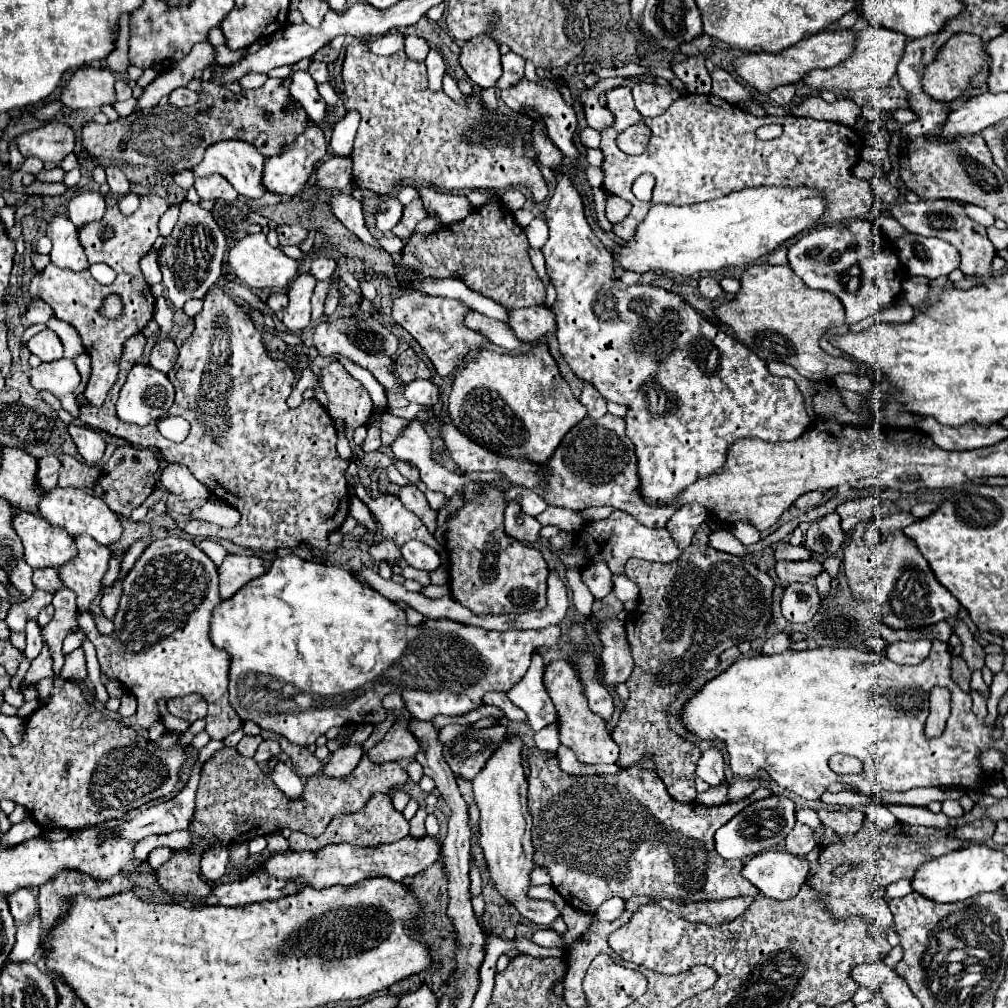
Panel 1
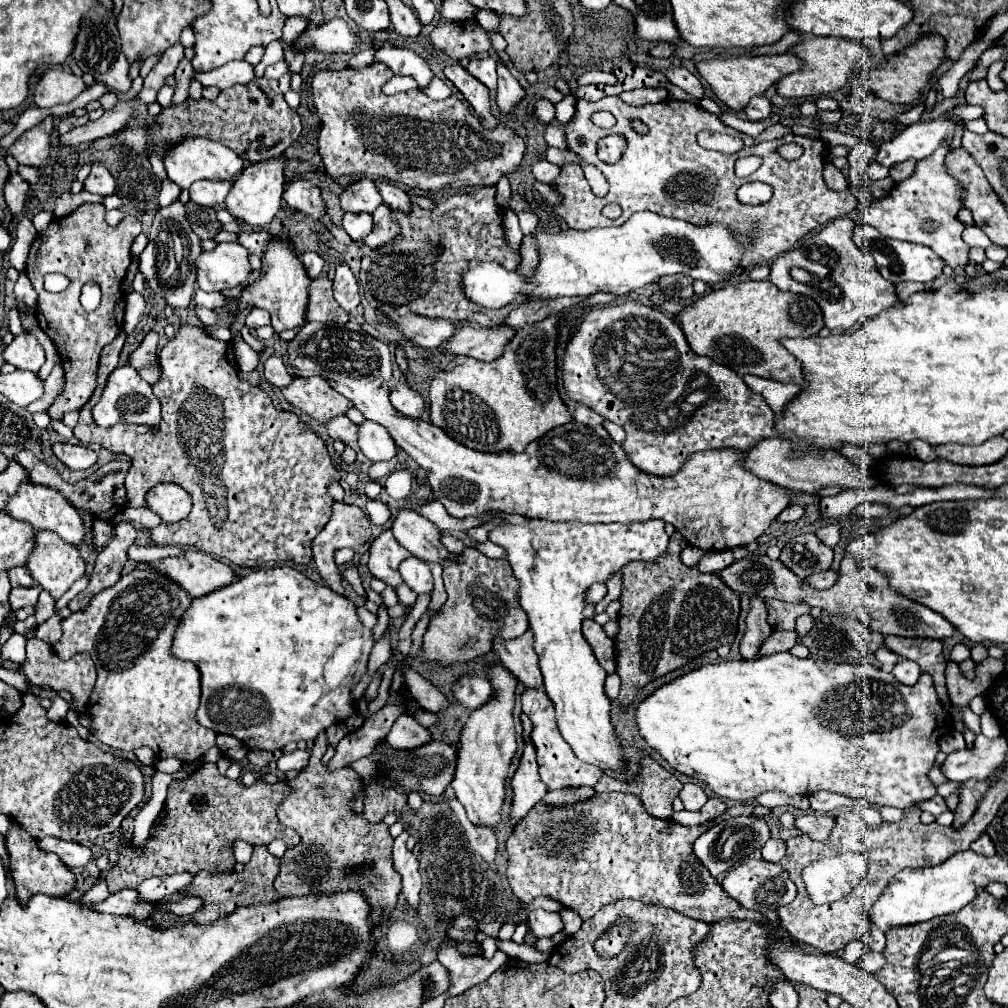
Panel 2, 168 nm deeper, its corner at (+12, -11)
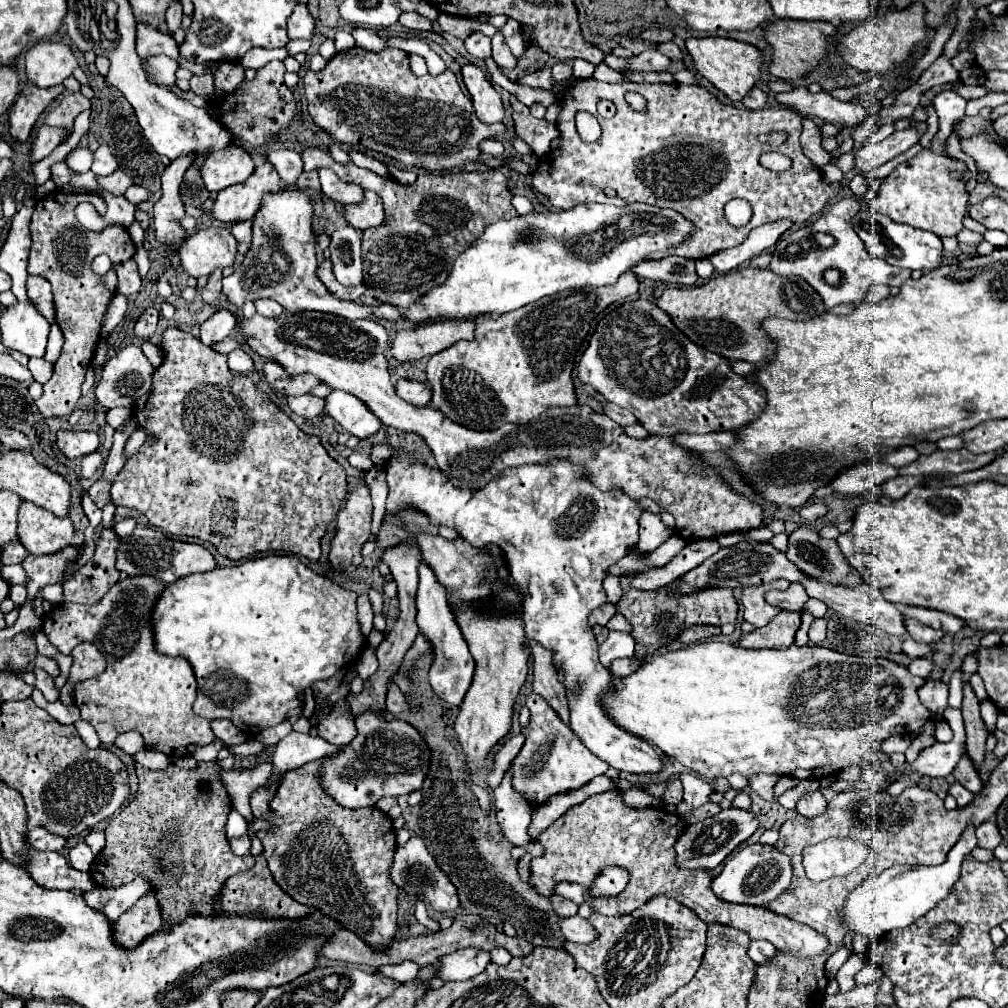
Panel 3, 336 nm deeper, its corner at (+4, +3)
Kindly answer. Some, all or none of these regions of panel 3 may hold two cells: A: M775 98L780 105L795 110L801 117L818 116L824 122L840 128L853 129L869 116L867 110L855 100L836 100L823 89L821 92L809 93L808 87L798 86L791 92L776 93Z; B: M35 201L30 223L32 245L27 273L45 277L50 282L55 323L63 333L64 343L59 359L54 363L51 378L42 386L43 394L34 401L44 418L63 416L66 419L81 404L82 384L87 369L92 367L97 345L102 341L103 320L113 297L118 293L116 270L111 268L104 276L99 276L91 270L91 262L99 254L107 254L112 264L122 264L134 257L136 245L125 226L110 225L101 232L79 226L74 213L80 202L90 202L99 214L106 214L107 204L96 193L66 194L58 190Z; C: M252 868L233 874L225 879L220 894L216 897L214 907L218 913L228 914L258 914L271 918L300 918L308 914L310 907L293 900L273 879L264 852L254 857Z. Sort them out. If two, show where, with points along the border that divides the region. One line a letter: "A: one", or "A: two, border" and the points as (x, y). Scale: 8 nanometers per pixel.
A: one
B: one
C: one

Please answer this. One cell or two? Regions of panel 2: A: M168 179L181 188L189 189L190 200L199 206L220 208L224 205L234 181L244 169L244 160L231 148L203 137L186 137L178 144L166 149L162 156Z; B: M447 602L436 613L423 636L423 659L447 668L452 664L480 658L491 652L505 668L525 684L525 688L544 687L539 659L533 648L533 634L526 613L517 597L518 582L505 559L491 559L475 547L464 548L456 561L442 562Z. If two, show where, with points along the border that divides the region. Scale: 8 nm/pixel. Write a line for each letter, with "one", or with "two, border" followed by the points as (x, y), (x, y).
A: two, border (233, 181), (230, 179), (196, 179), (187, 188)
B: two, border (528, 629), (511, 639), (497, 638), (493, 642), (492, 649)

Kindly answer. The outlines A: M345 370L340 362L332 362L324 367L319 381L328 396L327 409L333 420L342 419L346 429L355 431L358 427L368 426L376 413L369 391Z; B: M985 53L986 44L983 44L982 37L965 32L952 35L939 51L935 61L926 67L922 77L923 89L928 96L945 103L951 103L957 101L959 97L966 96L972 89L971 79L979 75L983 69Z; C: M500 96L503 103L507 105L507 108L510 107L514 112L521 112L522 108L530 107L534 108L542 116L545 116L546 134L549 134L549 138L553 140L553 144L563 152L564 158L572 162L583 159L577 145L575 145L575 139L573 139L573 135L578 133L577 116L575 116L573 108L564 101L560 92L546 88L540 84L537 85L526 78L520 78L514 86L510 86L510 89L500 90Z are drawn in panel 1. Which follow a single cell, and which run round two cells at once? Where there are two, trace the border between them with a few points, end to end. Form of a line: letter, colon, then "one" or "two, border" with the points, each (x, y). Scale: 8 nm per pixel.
A: one
B: one
C: one

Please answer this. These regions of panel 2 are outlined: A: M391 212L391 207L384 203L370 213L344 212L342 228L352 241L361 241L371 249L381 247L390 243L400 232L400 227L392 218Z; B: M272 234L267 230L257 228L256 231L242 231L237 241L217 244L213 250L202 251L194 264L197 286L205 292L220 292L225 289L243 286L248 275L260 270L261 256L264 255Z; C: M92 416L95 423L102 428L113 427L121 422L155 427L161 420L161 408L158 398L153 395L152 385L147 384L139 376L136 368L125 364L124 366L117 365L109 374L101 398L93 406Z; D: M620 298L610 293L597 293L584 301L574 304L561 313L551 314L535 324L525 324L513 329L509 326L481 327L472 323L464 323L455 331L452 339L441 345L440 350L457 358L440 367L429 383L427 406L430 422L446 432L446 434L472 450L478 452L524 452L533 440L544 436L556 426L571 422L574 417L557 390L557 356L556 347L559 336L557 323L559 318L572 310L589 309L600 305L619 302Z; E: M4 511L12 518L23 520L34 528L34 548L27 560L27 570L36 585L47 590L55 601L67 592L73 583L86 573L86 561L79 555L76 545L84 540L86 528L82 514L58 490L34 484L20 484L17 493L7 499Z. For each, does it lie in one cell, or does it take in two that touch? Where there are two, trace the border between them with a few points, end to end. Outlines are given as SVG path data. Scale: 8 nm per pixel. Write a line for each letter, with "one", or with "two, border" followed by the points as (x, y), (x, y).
A: two, border (370, 213), (372, 228), (359, 240)
B: two, border (235, 241), (246, 251), (248, 264), (252, 270)
C: one
D: two, border (515, 329), (512, 338), (495, 359), (481, 360), (461, 354), (456, 356)
E: two, border (34, 530), (49, 529), (75, 545)

